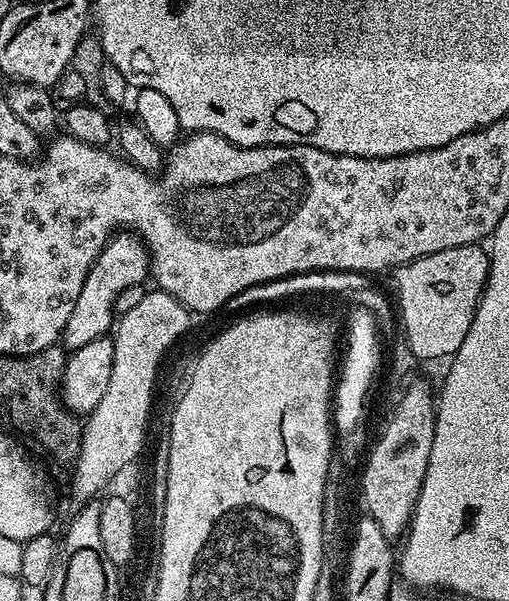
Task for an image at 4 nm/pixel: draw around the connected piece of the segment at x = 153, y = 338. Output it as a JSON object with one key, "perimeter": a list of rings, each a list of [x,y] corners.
{"perimeter":[[[157,289],[147,290],[142,301],[120,315],[112,331],[112,375],[108,377],[106,397],[85,416],[82,423],[81,444],[72,467],[74,476],[70,479],[66,500],[63,503],[61,500],[61,514],[63,511],[66,517],[73,517],[87,503],[95,502],[99,498],[98,490],[102,486],[105,488],[116,471],[138,451],[150,382],[155,381],[153,373],[163,366],[166,350],[189,329],[190,319],[191,312],[180,300]]]}

